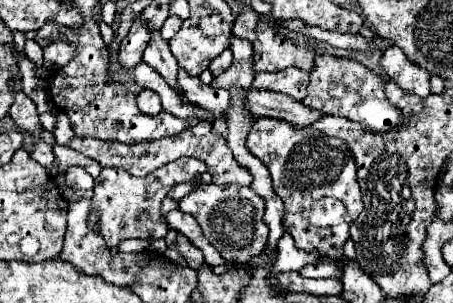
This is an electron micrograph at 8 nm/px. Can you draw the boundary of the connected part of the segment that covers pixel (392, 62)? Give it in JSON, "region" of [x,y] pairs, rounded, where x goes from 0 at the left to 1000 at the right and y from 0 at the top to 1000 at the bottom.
{"region":[[[854,155],[841,182],[841,228],[850,248],[872,267],[890,300],[903,300],[921,320],[943,320],[947,294],[947,234],[907,208],[881,155]]]}

